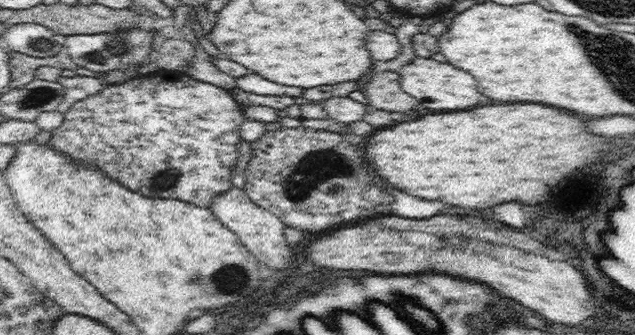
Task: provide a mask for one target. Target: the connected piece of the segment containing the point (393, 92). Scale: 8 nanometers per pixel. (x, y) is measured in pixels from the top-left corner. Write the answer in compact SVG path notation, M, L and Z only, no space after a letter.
M376 72L361 91L372 109L393 113L417 107L418 100L405 93L401 87L400 72Z

